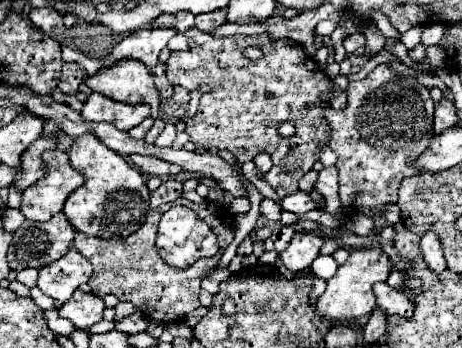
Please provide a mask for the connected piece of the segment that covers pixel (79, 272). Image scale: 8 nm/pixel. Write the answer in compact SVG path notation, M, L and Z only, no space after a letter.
M68 248L68 252L60 260L40 270L38 288L46 296L64 304L72 298L76 288L80 288L90 280L90 276L92 276L92 264L86 258L82 258L80 252Z

